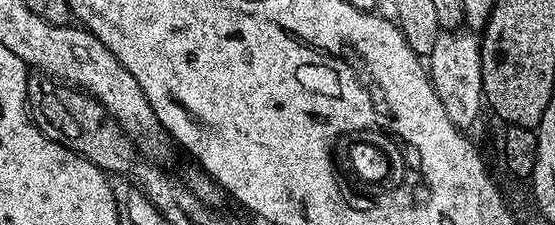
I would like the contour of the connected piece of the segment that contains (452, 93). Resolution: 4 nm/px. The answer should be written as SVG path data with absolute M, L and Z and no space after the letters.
M468 28L441 32L435 40L435 48L427 57L427 69L433 81L435 96L439 96L439 104L443 104L451 124L460 130L472 131L472 126L481 114L481 106L483 110L483 76L478 35Z

